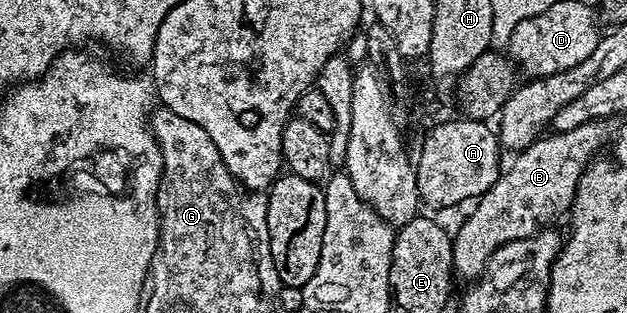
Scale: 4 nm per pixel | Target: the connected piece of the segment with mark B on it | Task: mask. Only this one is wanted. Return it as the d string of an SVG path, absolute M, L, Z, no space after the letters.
M590 120L577 130L568 132L555 132L554 134L544 135L538 140L534 140L528 148L514 157L511 165L504 167L499 173L495 184L488 192L474 201L475 209L471 212L471 217L459 228L459 233L454 233L451 245L453 246L453 266L454 275L459 276L466 282L474 282L482 276L491 262L491 256L503 244L508 244L510 240L524 240L534 236L540 231L558 212L566 213L570 209L571 201L575 198L575 187L579 185L579 178L586 170L587 165L595 159L599 148L608 143L607 120Z

